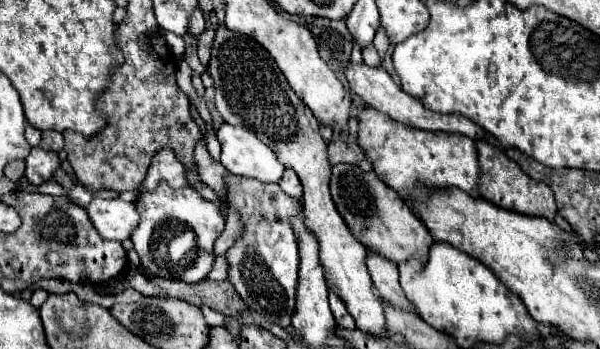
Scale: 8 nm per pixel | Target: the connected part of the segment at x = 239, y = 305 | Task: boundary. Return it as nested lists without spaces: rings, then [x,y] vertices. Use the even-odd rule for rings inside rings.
[[[152,278],[152,282],[164,288],[168,298],[178,298],[190,304],[204,304],[224,316],[238,318],[246,310],[246,304],[242,302],[242,298],[238,298],[238,292],[228,280],[222,282],[204,280],[194,286],[178,280],[164,280],[164,278]]]

